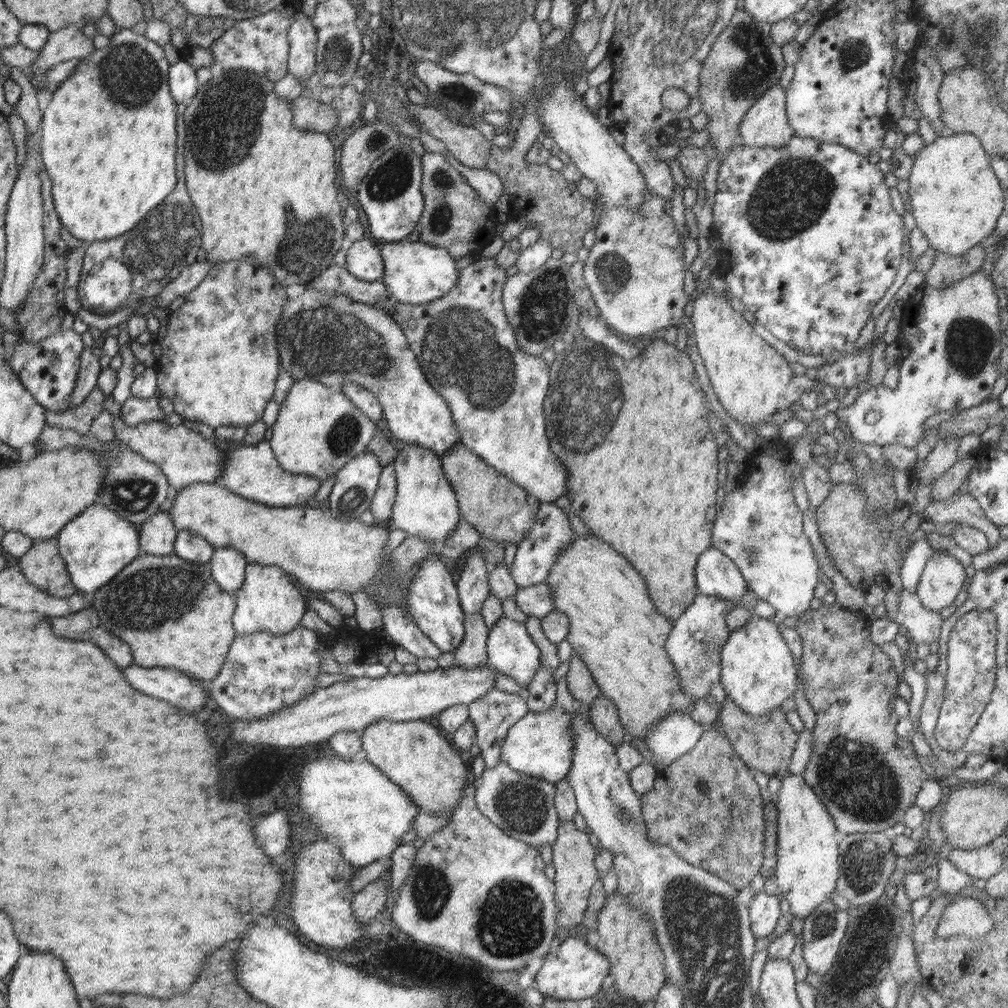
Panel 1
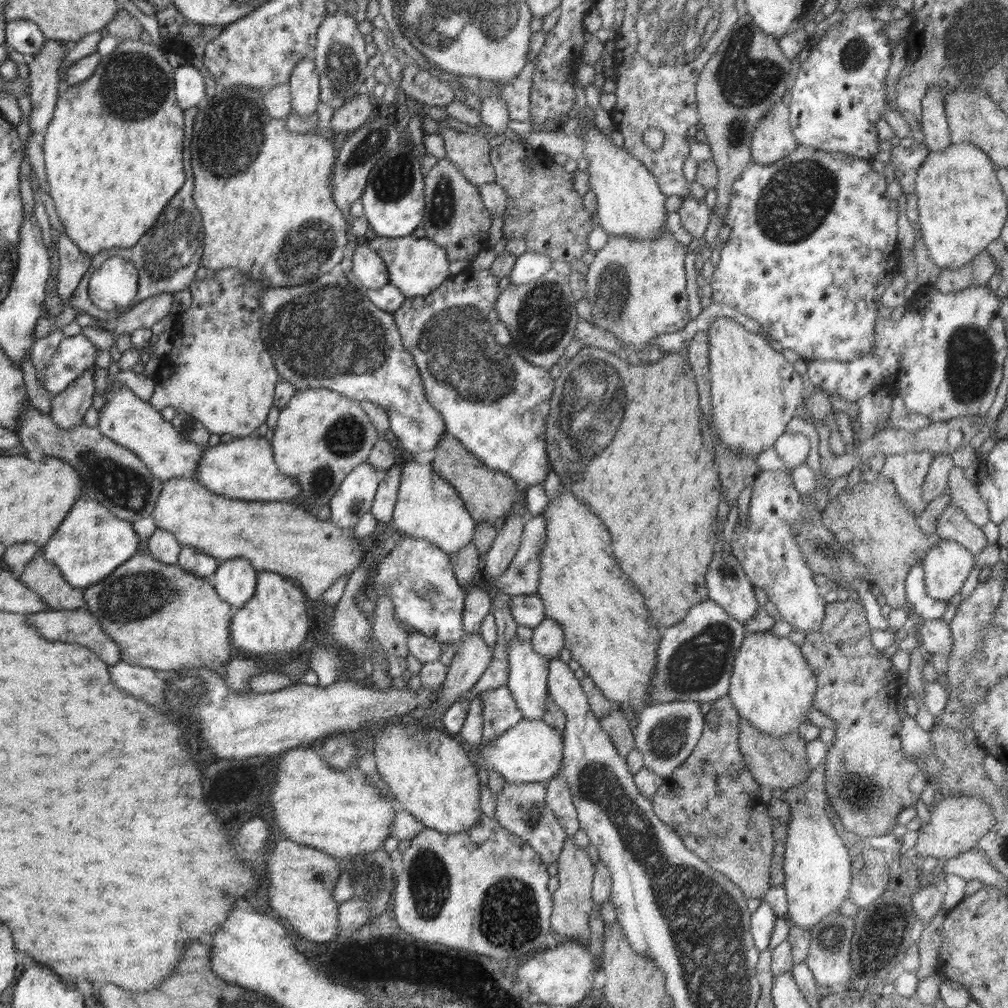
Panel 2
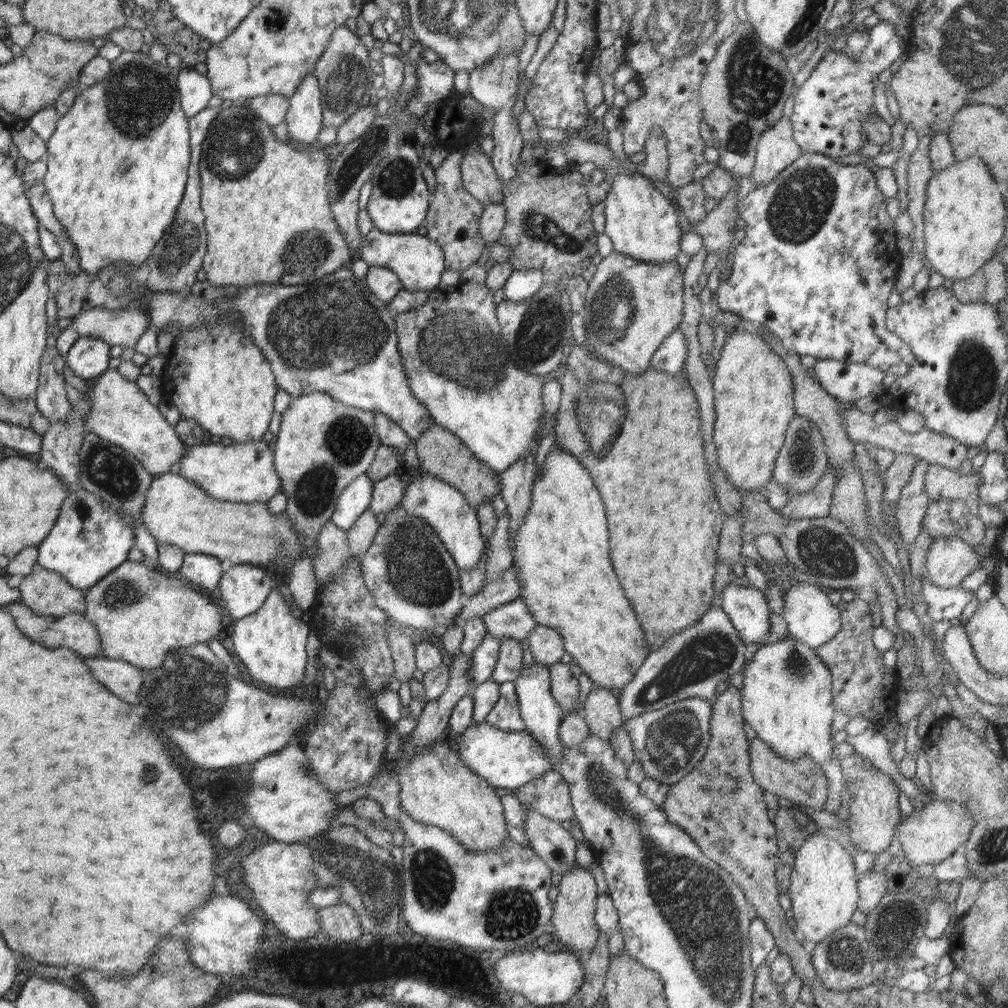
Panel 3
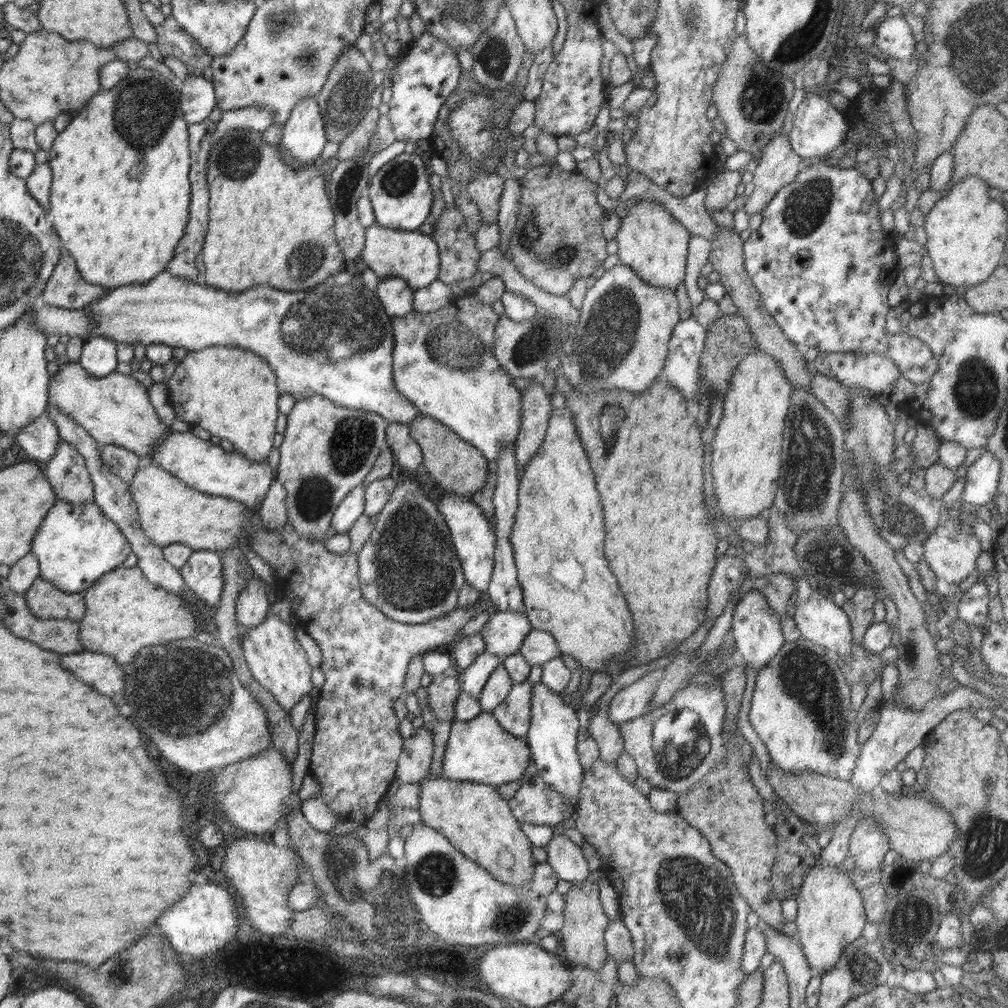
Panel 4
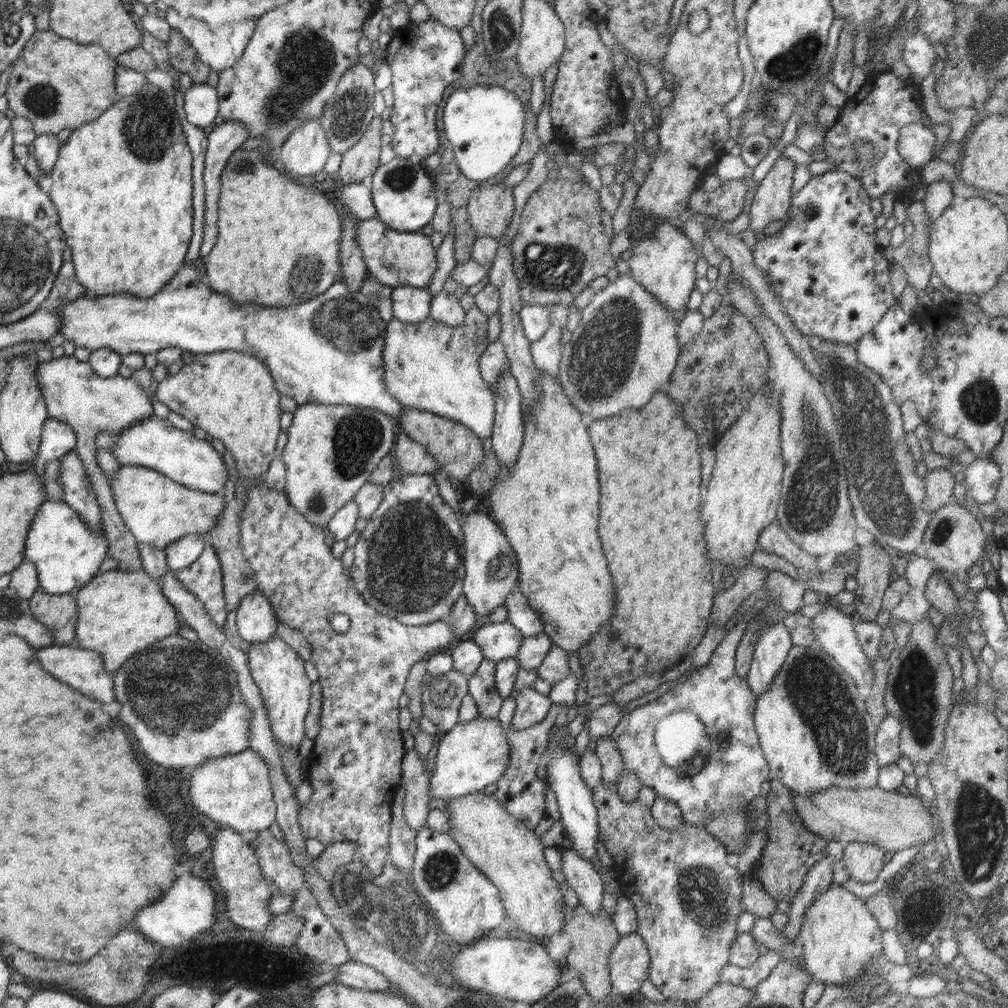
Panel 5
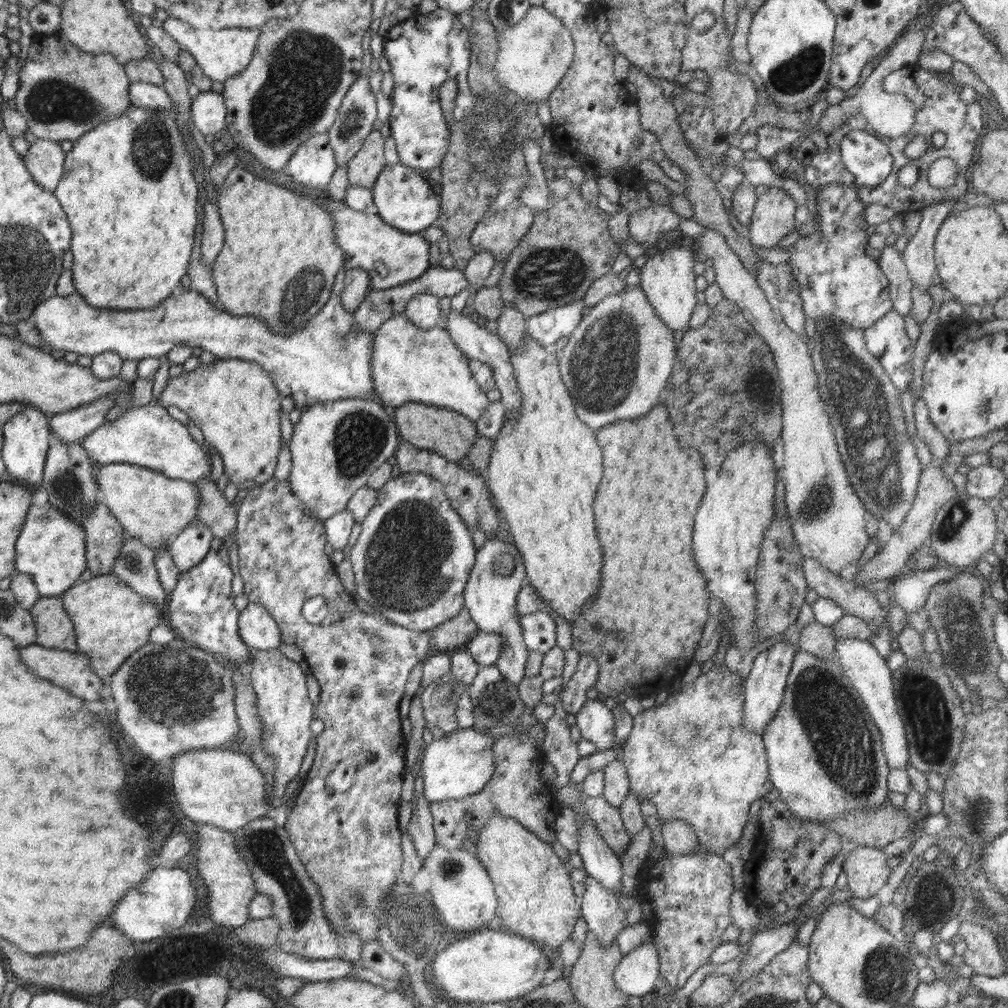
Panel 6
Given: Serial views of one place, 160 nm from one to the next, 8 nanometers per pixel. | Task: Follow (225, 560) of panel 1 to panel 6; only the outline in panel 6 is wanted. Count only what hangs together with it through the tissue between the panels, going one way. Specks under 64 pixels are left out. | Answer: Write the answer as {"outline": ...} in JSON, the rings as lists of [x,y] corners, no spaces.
{"outline":[[[248,601],[238,617],[239,635],[246,646],[253,650],[278,649],[283,643],[277,622],[258,603]]]}

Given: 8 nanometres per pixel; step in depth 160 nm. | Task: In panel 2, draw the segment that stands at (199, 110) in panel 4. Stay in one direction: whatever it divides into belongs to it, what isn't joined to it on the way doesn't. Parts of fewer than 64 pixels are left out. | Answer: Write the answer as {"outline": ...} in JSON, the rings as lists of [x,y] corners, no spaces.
{"outline":[[[180,65],[175,68],[175,98],[182,110],[199,106],[206,100],[206,85],[202,71],[191,65]]]}

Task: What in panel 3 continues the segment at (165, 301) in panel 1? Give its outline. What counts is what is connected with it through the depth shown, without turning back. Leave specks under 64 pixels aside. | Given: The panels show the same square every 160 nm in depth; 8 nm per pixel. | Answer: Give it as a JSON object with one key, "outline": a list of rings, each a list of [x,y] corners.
{"outline":[[[138,304],[112,311],[102,307],[92,308],[72,318],[71,326],[80,337],[97,338],[111,346],[122,346],[120,359],[123,361],[132,359],[136,342],[149,326],[149,316]]]}

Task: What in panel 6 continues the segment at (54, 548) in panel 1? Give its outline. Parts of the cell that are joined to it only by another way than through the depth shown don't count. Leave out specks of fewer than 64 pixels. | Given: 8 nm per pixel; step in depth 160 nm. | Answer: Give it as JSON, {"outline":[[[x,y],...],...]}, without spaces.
{"outline":[[[40,597],[29,613],[36,625],[36,645],[79,653],[73,622],[61,597]]]}

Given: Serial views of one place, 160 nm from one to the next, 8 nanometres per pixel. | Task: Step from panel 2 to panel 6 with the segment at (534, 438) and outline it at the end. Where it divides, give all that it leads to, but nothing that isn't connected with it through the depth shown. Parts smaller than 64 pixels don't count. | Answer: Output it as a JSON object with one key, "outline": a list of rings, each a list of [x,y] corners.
{"outline":[[[402,313],[389,318],[373,335],[371,365],[376,399],[382,400],[389,410],[407,402],[422,403],[454,410],[476,423],[488,408],[487,393],[474,380],[469,358],[452,342],[447,329],[440,326],[421,329]]]}

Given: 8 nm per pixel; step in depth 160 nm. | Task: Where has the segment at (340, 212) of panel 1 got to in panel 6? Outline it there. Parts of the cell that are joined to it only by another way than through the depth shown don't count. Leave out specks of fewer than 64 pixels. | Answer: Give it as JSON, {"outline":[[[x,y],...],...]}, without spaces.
{"outline":[[[240,163],[230,170],[224,184],[218,188],[215,199],[219,207],[219,215],[221,216],[223,227],[225,228],[225,242],[217,254],[216,260],[213,262],[211,275],[217,290],[218,300],[222,302],[223,308],[233,315],[260,317],[268,325],[268,328],[276,334],[287,335],[294,329],[303,327],[307,320],[312,318],[317,312],[320,312],[320,309],[328,302],[337,274],[344,266],[342,249],[338,248],[336,242],[334,242],[335,226],[330,213],[324,207],[312,201],[306,194],[301,192],[300,194],[294,194],[294,192],[290,192],[290,190],[282,185],[276,185],[256,177],[254,173],[244,169]]]}

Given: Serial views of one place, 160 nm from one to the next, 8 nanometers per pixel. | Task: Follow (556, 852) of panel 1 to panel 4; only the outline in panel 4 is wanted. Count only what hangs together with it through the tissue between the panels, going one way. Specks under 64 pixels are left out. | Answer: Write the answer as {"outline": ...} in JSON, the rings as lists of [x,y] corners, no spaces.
{"outline":[[[586,879],[581,885],[571,884],[569,891],[563,897],[564,926],[561,931],[566,958],[572,967],[582,965],[584,968],[590,968],[592,972],[598,972],[606,964],[609,956],[604,934],[610,922],[599,899],[597,884],[592,883],[590,879]]]}

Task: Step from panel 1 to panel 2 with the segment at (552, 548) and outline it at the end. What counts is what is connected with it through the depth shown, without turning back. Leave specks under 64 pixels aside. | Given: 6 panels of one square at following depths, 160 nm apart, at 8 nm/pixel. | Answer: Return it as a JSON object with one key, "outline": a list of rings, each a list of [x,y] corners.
{"outline":[[[542,515],[533,516],[524,523],[520,548],[517,550],[515,557],[509,562],[506,571],[500,574],[498,581],[496,581],[498,591],[504,591],[511,598],[516,595],[531,595],[537,592],[538,576],[540,575],[539,556],[545,541],[546,529],[547,524],[545,517]]]}

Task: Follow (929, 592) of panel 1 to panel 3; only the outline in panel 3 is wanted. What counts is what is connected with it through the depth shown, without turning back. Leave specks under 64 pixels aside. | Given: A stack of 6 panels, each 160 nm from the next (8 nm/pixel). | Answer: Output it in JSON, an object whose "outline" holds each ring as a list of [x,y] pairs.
{"outline":[[[958,537],[934,538],[926,558],[929,581],[944,589],[959,587],[982,560],[971,546]]]}

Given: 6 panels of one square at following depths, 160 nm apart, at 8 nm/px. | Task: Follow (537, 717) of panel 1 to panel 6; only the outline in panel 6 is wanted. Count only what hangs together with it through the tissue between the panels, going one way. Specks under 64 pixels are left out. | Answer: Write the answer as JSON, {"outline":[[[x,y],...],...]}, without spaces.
{"outline":[[[458,727],[433,740],[424,748],[421,776],[424,779],[423,795],[430,802],[460,799],[480,792],[495,769],[493,744],[496,739],[488,733],[477,732],[473,727]]]}

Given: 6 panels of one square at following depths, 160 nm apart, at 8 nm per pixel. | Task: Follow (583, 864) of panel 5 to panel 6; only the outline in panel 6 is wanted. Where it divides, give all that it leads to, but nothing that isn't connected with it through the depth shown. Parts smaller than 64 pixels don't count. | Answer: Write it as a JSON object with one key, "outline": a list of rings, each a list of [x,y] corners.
{"outline":[[[590,875],[584,880],[586,891],[581,899],[581,916],[604,948],[616,942],[620,930],[628,928],[625,923],[626,912],[618,907],[619,894],[602,886]]]}

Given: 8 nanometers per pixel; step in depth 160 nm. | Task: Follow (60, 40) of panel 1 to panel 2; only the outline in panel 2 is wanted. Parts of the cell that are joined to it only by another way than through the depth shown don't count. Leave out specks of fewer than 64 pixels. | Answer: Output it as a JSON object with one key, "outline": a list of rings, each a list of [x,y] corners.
{"outline":[[[46,39],[43,47],[28,63],[30,102],[29,127],[37,135],[43,135],[56,108],[62,84],[59,78],[59,68],[66,56],[64,42]]]}

